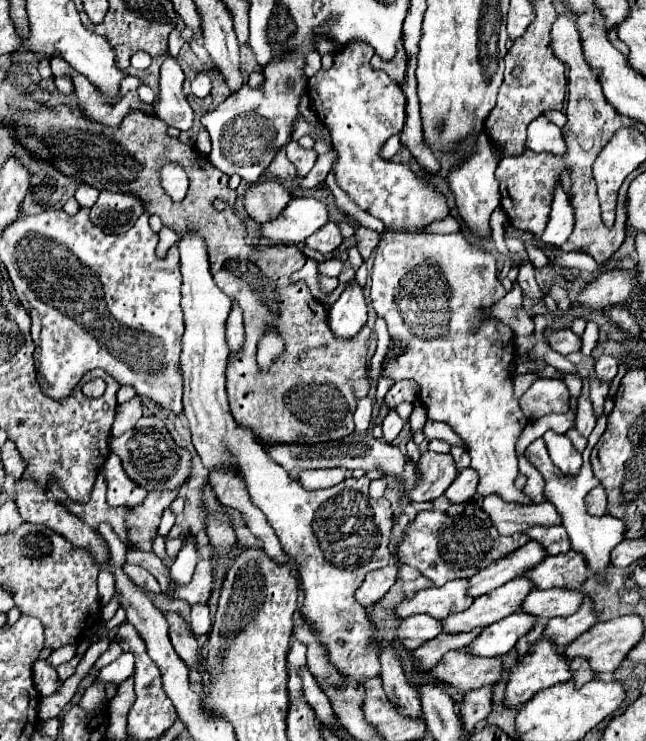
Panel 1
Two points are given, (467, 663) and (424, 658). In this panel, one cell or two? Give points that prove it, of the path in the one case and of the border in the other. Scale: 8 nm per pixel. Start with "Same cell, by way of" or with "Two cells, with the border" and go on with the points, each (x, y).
Two cells, with the border (429, 673), (431, 668), (434, 668), (442, 660), (442, 657), (444, 657), (444, 655), (448, 653), (448, 651), (467, 648)

